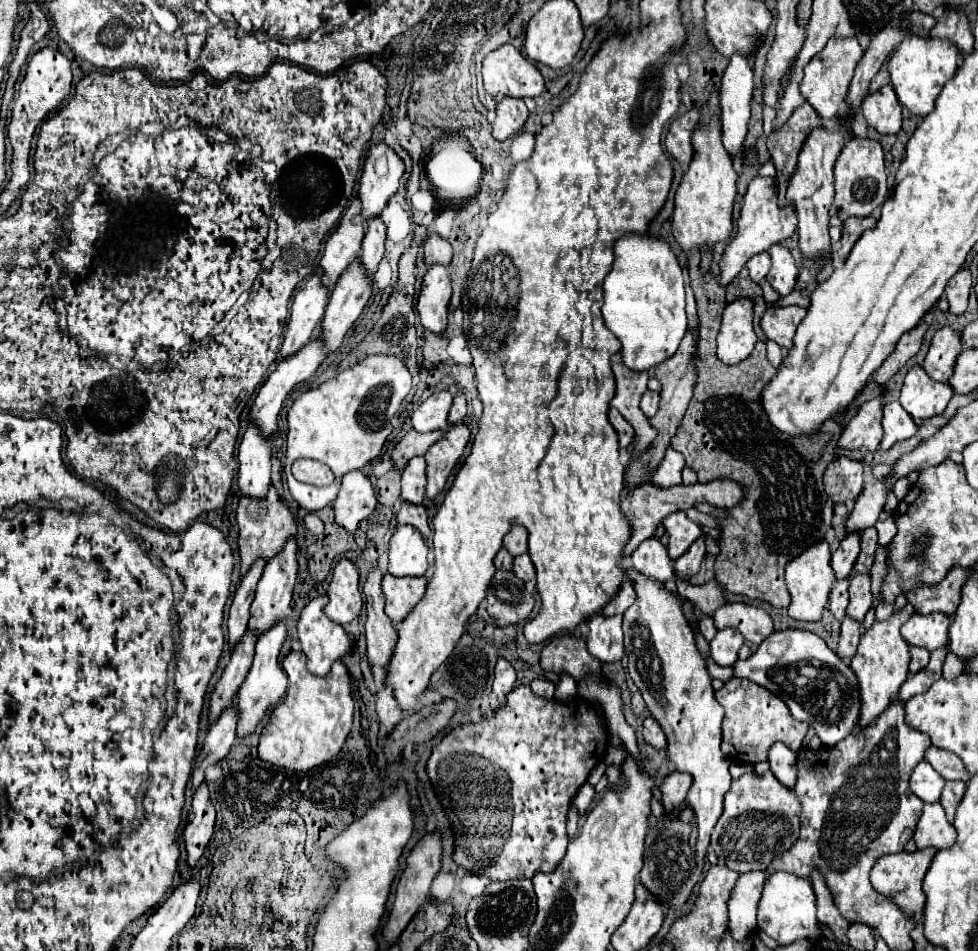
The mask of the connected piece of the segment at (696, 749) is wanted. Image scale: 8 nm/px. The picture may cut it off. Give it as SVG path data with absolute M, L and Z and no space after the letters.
M627 568L625 572L631 574L637 590L637 602L623 614L625 652L629 658L627 670L639 688L649 714L659 722L669 740L669 760L675 762L679 772L689 772L693 776L687 800L679 804L679 816L661 818L651 826L645 842L645 866L639 880L663 904L681 908L703 876L703 858L707 854L711 830L721 816L725 790L731 788L729 760L719 748L723 708L713 696L711 676L705 660L695 648L691 626L685 620L677 598L665 590L661 582L645 578L633 568Z

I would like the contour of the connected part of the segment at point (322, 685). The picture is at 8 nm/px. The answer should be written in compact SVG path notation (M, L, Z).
M289 652L283 658L281 666L289 676L289 690L283 702L279 702L273 708L269 724L261 732L259 758L287 770L309 772L333 760L341 752L351 732L353 724L353 698L349 682L351 676L341 660L337 660L331 666L331 674L327 678L313 676L307 670L305 654L301 652Z

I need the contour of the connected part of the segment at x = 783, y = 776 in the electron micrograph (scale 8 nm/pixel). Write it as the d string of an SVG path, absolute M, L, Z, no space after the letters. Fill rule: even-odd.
M775 742L769 748L769 766L771 766L771 772L787 788L795 788L795 778L797 778L795 762L797 762L797 754L793 750L789 750L785 744Z

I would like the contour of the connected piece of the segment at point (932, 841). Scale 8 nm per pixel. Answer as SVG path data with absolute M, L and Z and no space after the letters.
M935 802L935 804L923 806L923 814L917 822L917 830L915 830L913 838L919 848L933 846L933 848L941 850L941 848L953 846L953 842L957 838L957 830L947 820L945 810L941 810L941 804Z

